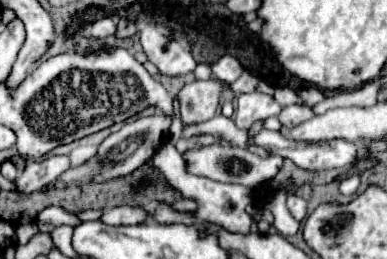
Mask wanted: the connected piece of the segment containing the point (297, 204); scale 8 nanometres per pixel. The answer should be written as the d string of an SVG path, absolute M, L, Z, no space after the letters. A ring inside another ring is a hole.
M294 193L294 195L288 197L288 209L290 209L290 213L294 215L296 221L302 221L306 217L306 213L308 213L308 203L306 203L304 197Z

